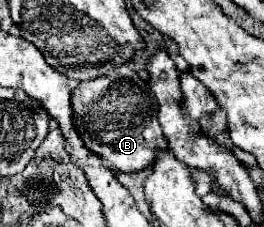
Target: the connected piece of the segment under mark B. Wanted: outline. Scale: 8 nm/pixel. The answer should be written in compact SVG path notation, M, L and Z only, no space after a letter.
M128 65L114 67L108 75L80 83L74 89L74 119L88 149L122 173L150 167L158 151L168 147L160 123L156 123L156 97Z

